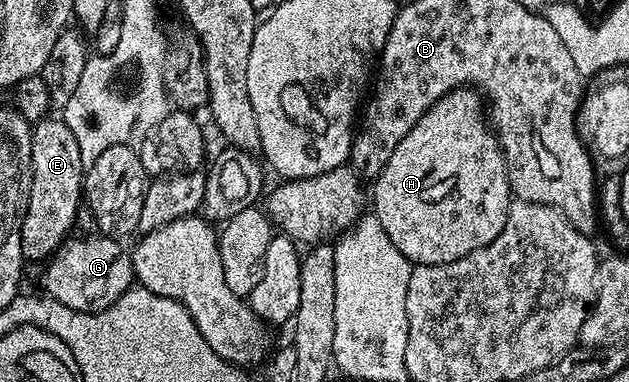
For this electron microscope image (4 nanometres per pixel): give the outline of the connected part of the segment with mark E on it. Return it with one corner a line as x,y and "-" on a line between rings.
61,117
37,120
30,132
30,140
30,196
22,217
22,258
46,261
71,234
70,226
78,215
78,203
80,207
84,199
84,164
80,145
76,145
72,129
68,129
66,120

